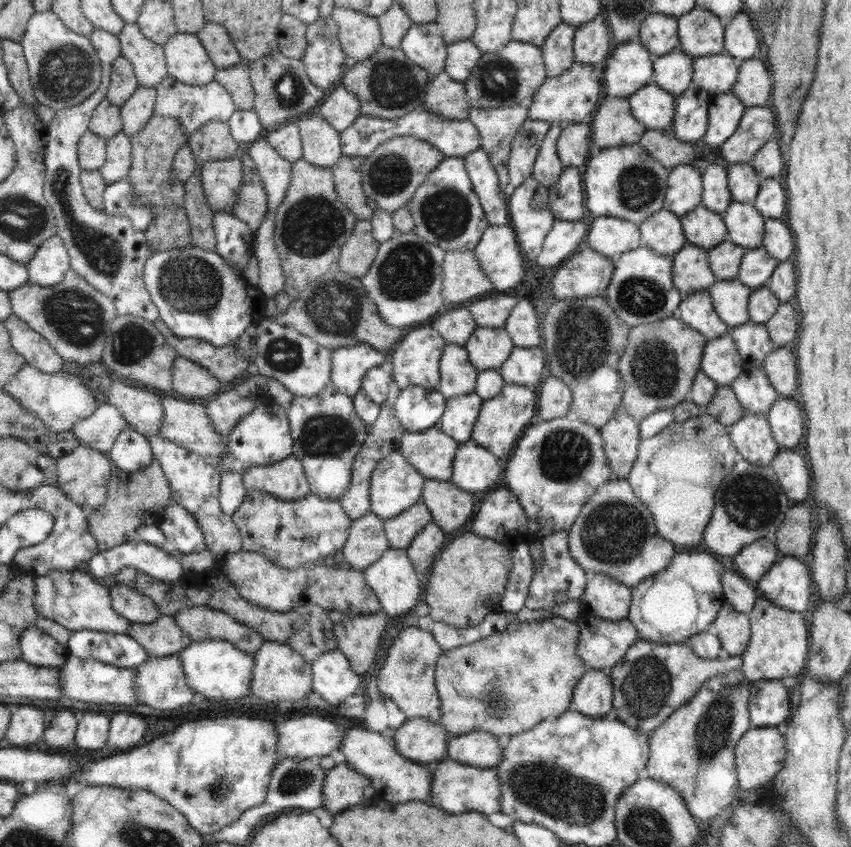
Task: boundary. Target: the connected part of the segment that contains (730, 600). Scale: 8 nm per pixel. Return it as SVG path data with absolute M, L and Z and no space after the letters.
M722 571L721 586L725 596L725 601L734 610L749 615L754 608L756 599L760 596L756 585L748 582L737 571Z

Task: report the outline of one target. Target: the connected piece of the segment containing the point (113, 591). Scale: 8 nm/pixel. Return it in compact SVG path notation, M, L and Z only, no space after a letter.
M117 584L109 588L109 594L114 612L131 623L148 624L154 622L160 615L154 601L134 588Z

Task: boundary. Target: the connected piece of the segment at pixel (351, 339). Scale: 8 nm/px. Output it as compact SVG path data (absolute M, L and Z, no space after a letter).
M340 270L326 274L301 290L301 294L291 302L285 314L273 311L270 317L266 318L285 327L294 328L331 352L341 347L350 347L355 342L369 344L376 351L386 354L390 349L394 349L405 335L402 334L402 329L382 321L377 307L366 295L366 289L362 287L360 279Z

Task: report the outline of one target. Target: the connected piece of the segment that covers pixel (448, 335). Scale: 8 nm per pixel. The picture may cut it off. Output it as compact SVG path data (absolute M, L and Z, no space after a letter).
M463 307L452 310L444 316L436 317L429 325L444 338L446 343L452 343L460 347L465 346L466 341L477 328L470 312Z

